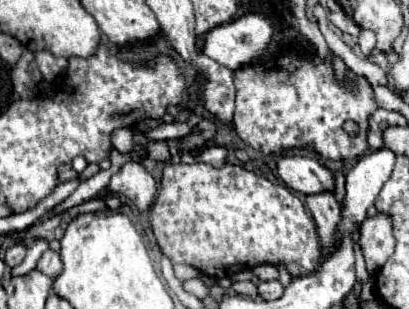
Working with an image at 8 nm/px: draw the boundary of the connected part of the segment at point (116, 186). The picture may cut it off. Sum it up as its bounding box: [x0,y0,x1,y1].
[100,163,156,209]

